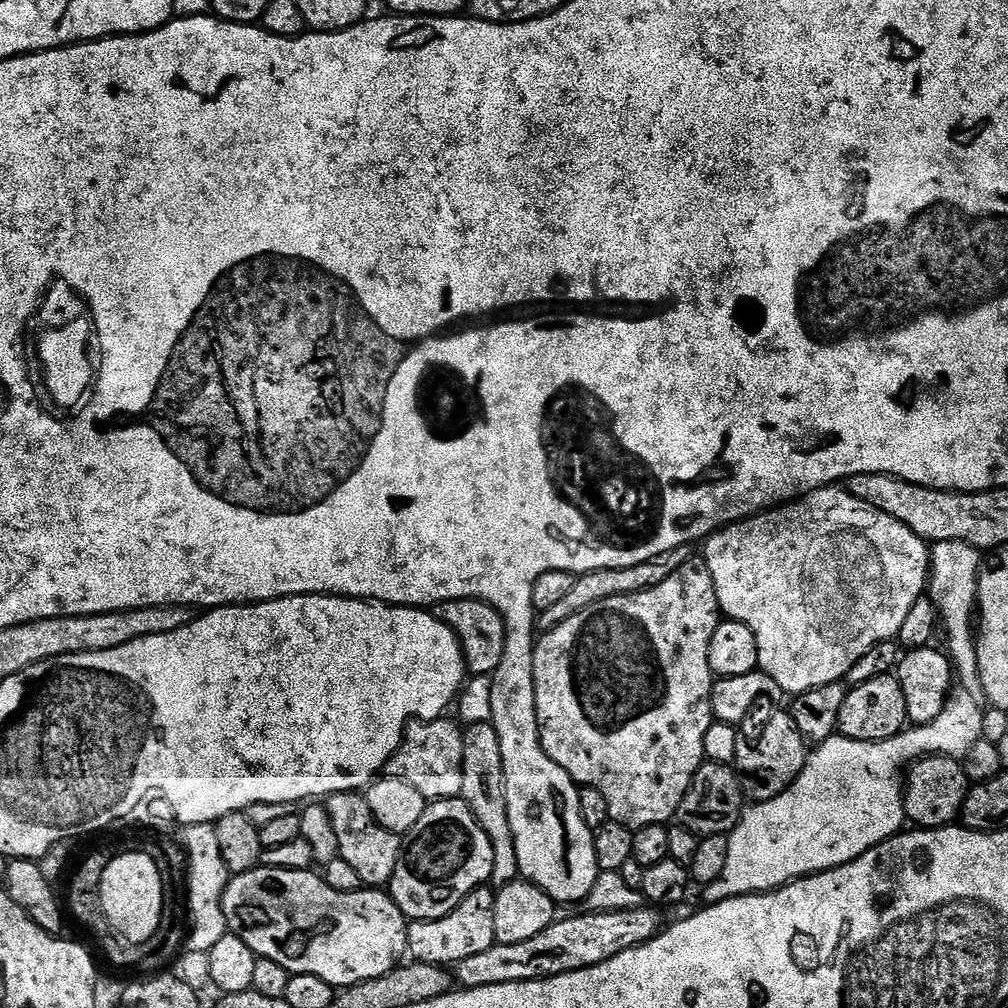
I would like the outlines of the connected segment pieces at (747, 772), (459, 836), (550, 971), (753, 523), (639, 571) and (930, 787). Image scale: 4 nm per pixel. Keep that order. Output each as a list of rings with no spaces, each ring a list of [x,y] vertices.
[[[791,711],[776,712],[761,726],[756,741],[749,748],[748,745],[741,747],[736,754],[734,771],[740,779],[740,789],[749,801],[772,800],[795,782],[809,755],[809,745],[802,738],[798,726],[794,726]]]
[[[462,798],[434,800],[425,807],[422,818],[414,822],[412,829],[403,833],[398,866],[394,866],[392,874],[390,895],[409,921],[442,918],[450,914],[450,910],[454,910],[454,906],[458,906],[466,894],[491,881],[493,866],[494,850],[490,846],[490,838],[486,838],[482,826],[478,826],[468,803]]]
[[[617,907],[615,910],[590,910],[585,916],[571,914],[566,921],[553,920],[542,934],[526,938],[526,942],[494,943],[490,950],[462,958],[454,965],[454,980],[461,989],[481,988],[491,984],[509,984],[519,980],[545,980],[558,974],[589,968],[606,962],[626,950],[653,940],[661,931],[660,916],[655,907]]]
[[[840,486],[816,488],[798,500],[757,512],[755,516],[748,516],[745,520],[735,520],[733,524],[716,529],[707,537],[704,546],[702,559],[710,570],[710,578],[714,578],[714,590],[718,594],[721,613],[729,620],[741,620],[743,624],[750,626],[750,631],[754,633],[754,642],[758,642],[759,671],[774,678],[776,685],[789,697],[802,694],[806,690],[814,690],[818,686],[843,681],[850,666],[854,666],[854,662],[858,662],[858,658],[862,658],[866,650],[883,640],[896,640],[902,630],[902,622],[906,622],[906,614],[910,614],[910,606],[914,606],[914,602],[918,602],[925,595],[930,571],[930,548],[922,537],[902,526],[902,522],[890,518],[890,514],[886,514],[881,508],[854,498],[854,494]]]
[[[683,544],[666,554],[658,554],[646,562],[638,562],[638,566],[622,566],[621,568],[607,568],[594,570],[576,576],[574,586],[551,610],[542,610],[538,613],[538,628],[541,633],[549,632],[554,626],[566,622],[578,610],[586,610],[586,606],[594,606],[594,602],[614,598],[622,594],[634,594],[646,590],[650,586],[658,586],[666,578],[670,578],[683,564],[693,559],[694,552],[689,545]]]
[[[925,754],[911,761],[902,784],[905,817],[911,823],[913,820],[916,823],[913,825],[920,830],[949,827],[959,817],[964,800],[968,797],[969,787],[968,775],[957,757]]]

